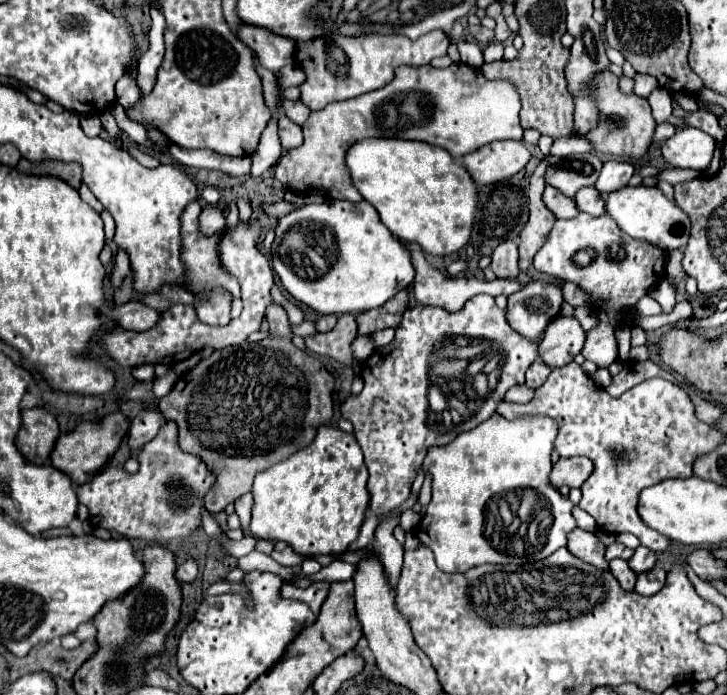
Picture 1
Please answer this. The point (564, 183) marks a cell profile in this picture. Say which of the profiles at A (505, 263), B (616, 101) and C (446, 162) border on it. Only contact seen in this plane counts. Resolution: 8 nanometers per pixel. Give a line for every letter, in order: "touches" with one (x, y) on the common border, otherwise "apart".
A: apart
B: touches (599, 154)
C: apart

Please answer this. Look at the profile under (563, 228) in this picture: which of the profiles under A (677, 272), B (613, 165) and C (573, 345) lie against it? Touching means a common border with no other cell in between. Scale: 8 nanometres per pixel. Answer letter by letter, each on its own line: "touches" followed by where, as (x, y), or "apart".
A: touches (665, 262)
B: apart
C: touches (584, 341)

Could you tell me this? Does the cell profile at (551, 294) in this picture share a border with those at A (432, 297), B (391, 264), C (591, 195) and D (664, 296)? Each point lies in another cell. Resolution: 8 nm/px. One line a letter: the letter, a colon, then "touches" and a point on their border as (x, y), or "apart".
A: touches (515, 290)
B: apart
C: apart
D: apart

